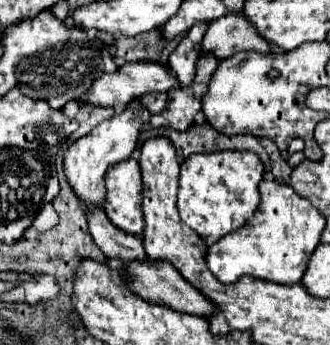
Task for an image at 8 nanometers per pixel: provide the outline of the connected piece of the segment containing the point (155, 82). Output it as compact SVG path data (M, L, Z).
M124 64L114 74L102 74L92 84L84 102L94 106L126 106L148 92L168 92L180 88L176 76L162 64Z

